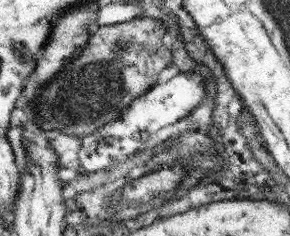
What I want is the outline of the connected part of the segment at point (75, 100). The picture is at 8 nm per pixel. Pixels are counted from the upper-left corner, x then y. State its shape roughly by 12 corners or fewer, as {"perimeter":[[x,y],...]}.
{"perimeter":[[165,22],[94,28],[40,121],[81,138],[153,88]]}

